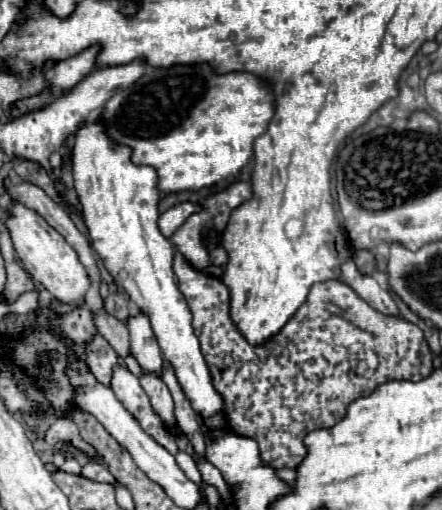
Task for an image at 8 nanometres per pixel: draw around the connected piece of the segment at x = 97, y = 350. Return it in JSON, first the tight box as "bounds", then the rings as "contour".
{"bounds":[87,335,119,385],"contour":[[[97,335],[97,339],[93,339],[93,343],[89,345],[87,351],[87,363],[91,373],[99,379],[99,383],[109,385],[111,383],[111,375],[113,369],[119,365],[119,357],[117,353],[109,347],[109,343]]]}

